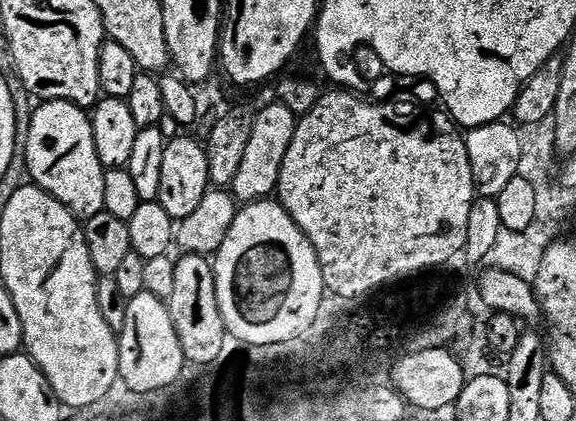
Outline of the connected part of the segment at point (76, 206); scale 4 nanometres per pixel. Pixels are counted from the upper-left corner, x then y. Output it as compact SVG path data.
M47 101L39 104L39 109L30 117L30 130L24 133L24 149L26 145L26 169L30 172L29 180L45 193L50 193L66 209L79 219L89 219L103 212L104 179L106 169L100 163L100 155L96 155L96 143L92 135L92 120L87 110L70 101Z

